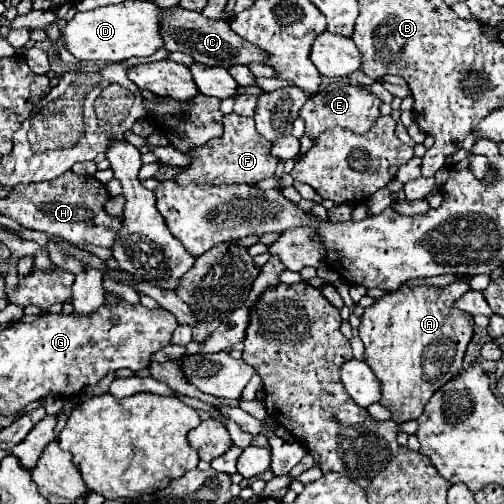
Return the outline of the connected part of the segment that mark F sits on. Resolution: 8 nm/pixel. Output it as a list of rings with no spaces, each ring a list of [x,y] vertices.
[[[226,114],[222,120],[222,136],[208,140],[204,146],[192,148],[192,162],[174,176],[178,186],[186,184],[256,184],[264,178],[270,178],[276,170],[278,158],[270,156],[270,142],[262,138],[254,128],[254,118],[244,118],[238,114]]]

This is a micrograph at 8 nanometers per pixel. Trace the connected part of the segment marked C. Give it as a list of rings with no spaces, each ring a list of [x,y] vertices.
[[[174,8],[174,14],[170,14],[170,18],[166,20],[166,26],[162,26],[162,38],[166,42],[166,50],[174,52],[186,52],[190,54],[196,62],[202,62],[206,66],[220,66],[220,68],[230,68],[234,64],[264,64],[270,60],[266,56],[264,50],[260,50],[258,46],[246,42],[244,38],[240,38],[224,20],[210,20],[206,16],[202,16],[200,12],[188,12],[182,8]]]

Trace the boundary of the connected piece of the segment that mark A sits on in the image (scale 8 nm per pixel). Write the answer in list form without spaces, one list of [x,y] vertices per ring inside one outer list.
[[[458,278],[442,288],[400,286],[364,308],[358,332],[366,348],[366,364],[380,380],[380,404],[392,412],[396,424],[418,418],[434,390],[462,372],[462,358],[474,334],[474,320],[468,312],[454,308],[454,302],[468,290],[470,278]]]

